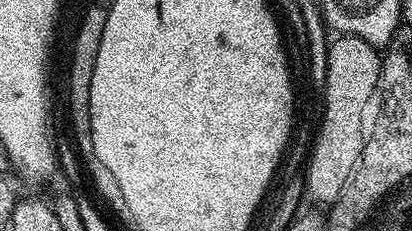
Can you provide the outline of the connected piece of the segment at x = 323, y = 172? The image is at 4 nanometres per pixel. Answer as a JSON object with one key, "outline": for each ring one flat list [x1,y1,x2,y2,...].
{"outline":[[336,35,327,46,327,69,325,70,325,90,323,91,323,121,319,132,314,135,315,146,305,165,305,192,315,206,334,205,335,199,347,184,347,179,359,164,363,152,364,134,361,128,361,114,370,96,376,95,381,84,381,52,359,37]]}

